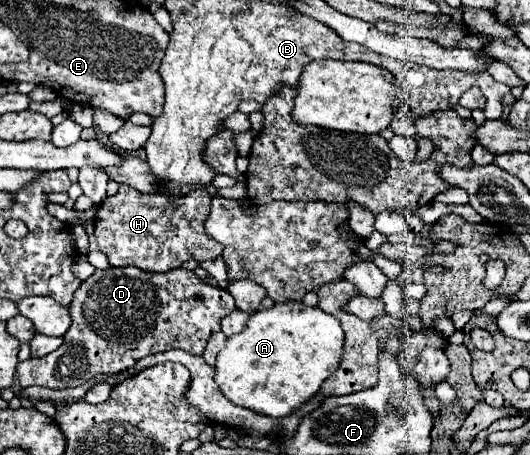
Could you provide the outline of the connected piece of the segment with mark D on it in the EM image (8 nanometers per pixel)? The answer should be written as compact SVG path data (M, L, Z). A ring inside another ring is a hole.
M132 266L96 270L74 292L74 300L70 304L72 326L70 332L66 332L64 336L64 344L44 358L30 358L26 362L20 362L16 370L18 382L22 388L44 386L50 390L64 390L88 382L94 374L124 372L132 368L140 358L172 348L182 348L190 354L202 354L208 338L220 330L220 320L228 316L234 308L234 298L226 290L202 284L202 280L194 272L184 268L168 270L162 274L144 272Z

